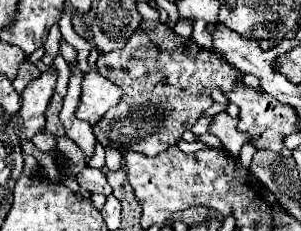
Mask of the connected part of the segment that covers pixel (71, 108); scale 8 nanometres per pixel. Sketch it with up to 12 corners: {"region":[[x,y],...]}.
{"region":[[72,65],[68,93],[60,111],[66,135],[84,151],[94,153],[92,127],[76,117],[82,95],[82,71]]}

